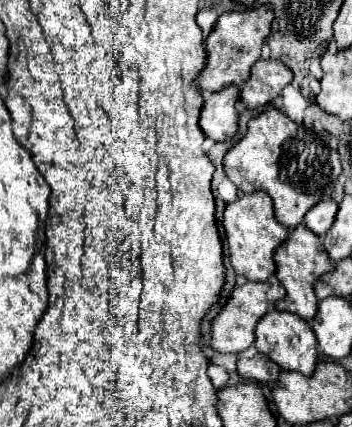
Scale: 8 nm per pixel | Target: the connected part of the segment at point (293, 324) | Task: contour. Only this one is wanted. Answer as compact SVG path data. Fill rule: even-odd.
M269 311L255 329L255 347L259 353L275 361L283 371L299 371L311 375L317 365L317 339L313 329L301 317L295 317L287 311Z

